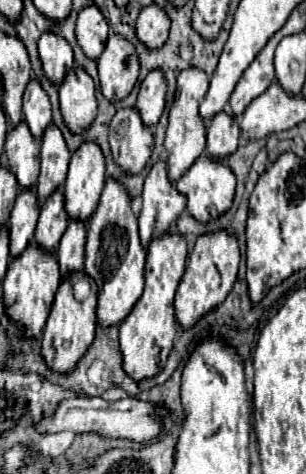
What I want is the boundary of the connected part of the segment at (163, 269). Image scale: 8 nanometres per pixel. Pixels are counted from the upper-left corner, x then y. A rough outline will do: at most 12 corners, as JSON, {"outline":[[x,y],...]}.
{"outline":[[185,235],[147,249],[145,289],[119,325],[123,369],[157,375],[177,335]]}

